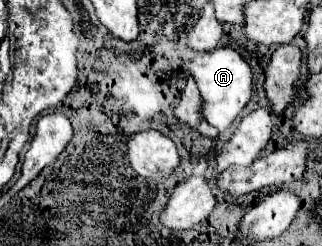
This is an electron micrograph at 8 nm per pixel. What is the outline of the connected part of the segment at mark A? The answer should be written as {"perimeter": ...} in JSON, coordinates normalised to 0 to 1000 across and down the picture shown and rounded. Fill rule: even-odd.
{"perimeter":[[[671,195],[658,211],[609,220],[596,244],[584,244],[578,285],[602,317],[615,366],[621,366],[627,480],[652,512],[665,512],[677,537],[702,528],[733,488],[745,447],[770,423],[770,407],[789,374],[789,317],[783,317],[783,285],[776,285],[770,252],[720,195]]]}

